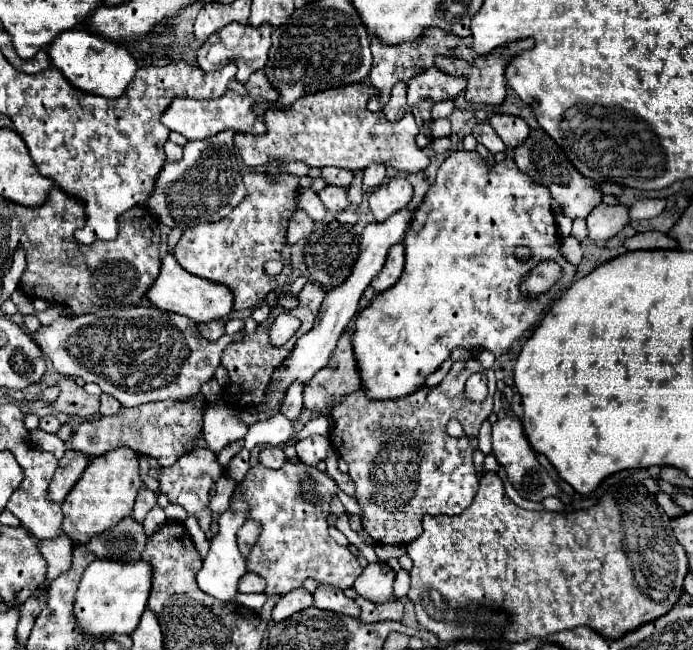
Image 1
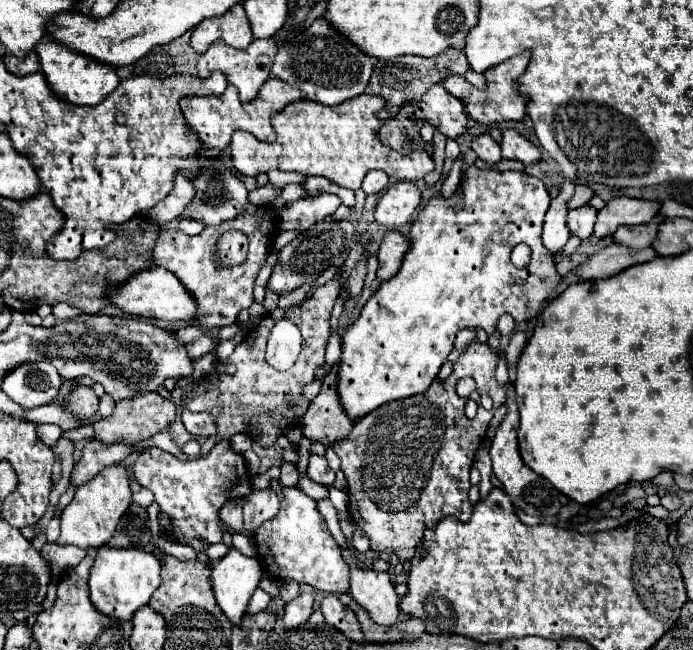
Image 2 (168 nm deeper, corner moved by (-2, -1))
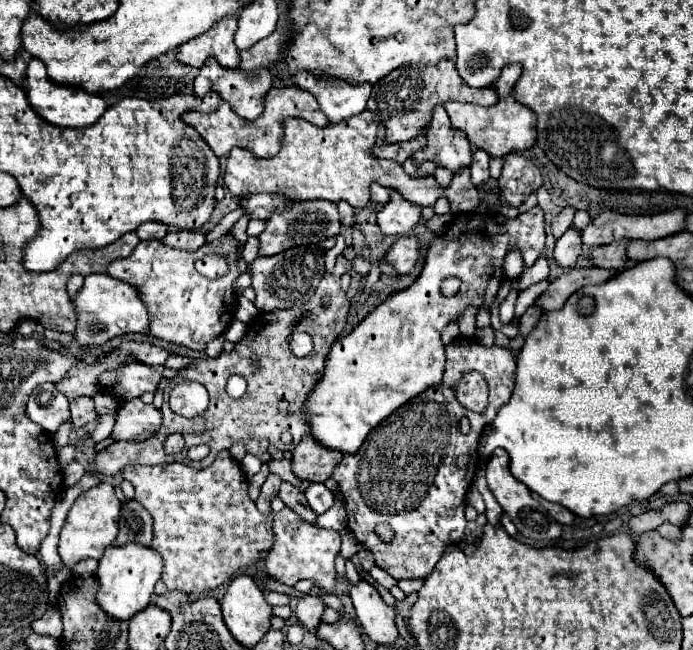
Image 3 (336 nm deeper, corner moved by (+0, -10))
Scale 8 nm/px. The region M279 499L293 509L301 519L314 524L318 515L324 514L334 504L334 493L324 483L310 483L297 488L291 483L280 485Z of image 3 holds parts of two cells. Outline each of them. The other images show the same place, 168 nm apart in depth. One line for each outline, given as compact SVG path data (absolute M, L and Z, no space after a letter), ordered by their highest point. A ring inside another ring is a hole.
M283 482L280 485L278 497L283 501L285 506L293 509L301 519L314 524L318 515L316 515L311 507L309 507L303 488L297 488L291 483Z
M310 483L303 490L309 507L316 515L324 514L334 504L334 493L324 483Z

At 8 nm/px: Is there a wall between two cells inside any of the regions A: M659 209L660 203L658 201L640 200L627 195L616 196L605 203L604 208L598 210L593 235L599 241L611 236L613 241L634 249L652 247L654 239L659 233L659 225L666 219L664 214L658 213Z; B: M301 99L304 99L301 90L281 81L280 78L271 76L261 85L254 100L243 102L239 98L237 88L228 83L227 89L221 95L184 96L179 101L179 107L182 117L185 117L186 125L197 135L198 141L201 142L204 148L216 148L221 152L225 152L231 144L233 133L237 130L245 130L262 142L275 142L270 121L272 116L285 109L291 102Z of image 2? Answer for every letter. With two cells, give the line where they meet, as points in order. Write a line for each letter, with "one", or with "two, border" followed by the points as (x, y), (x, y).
A: two, border (658, 213), (645, 223), (621, 225), (612, 236)
B: one

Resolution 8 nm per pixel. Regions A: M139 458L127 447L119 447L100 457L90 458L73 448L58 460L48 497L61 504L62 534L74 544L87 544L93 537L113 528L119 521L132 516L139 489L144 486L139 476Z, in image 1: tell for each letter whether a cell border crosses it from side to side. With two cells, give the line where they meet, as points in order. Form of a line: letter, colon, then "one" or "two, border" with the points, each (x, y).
A: two, border (91, 458), (76, 481), (61, 504)

